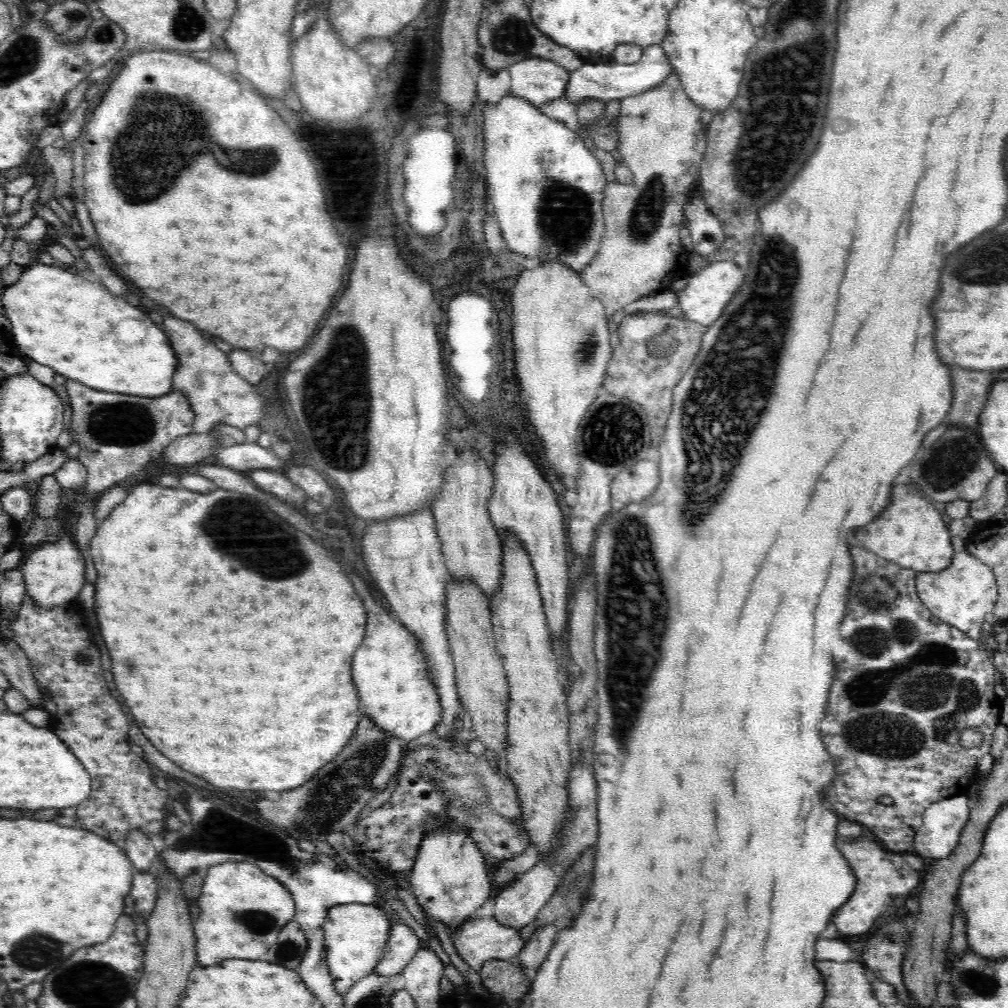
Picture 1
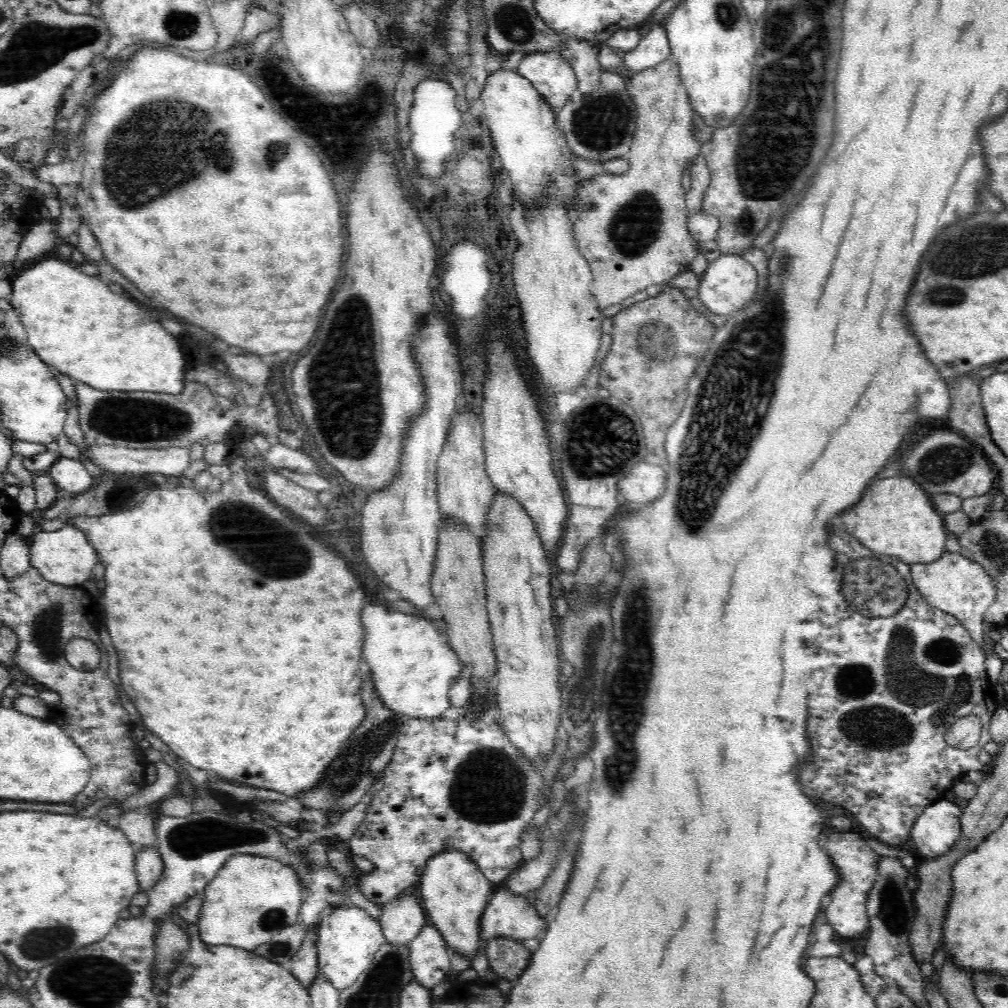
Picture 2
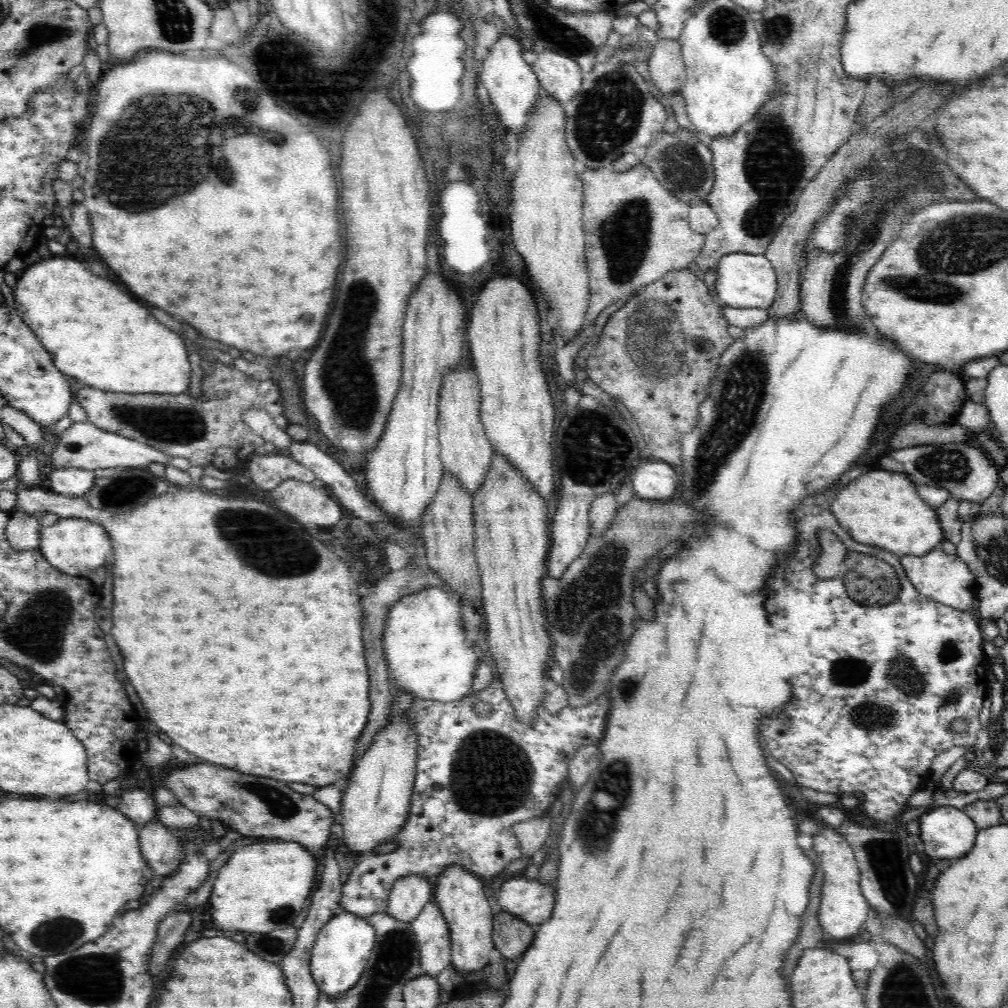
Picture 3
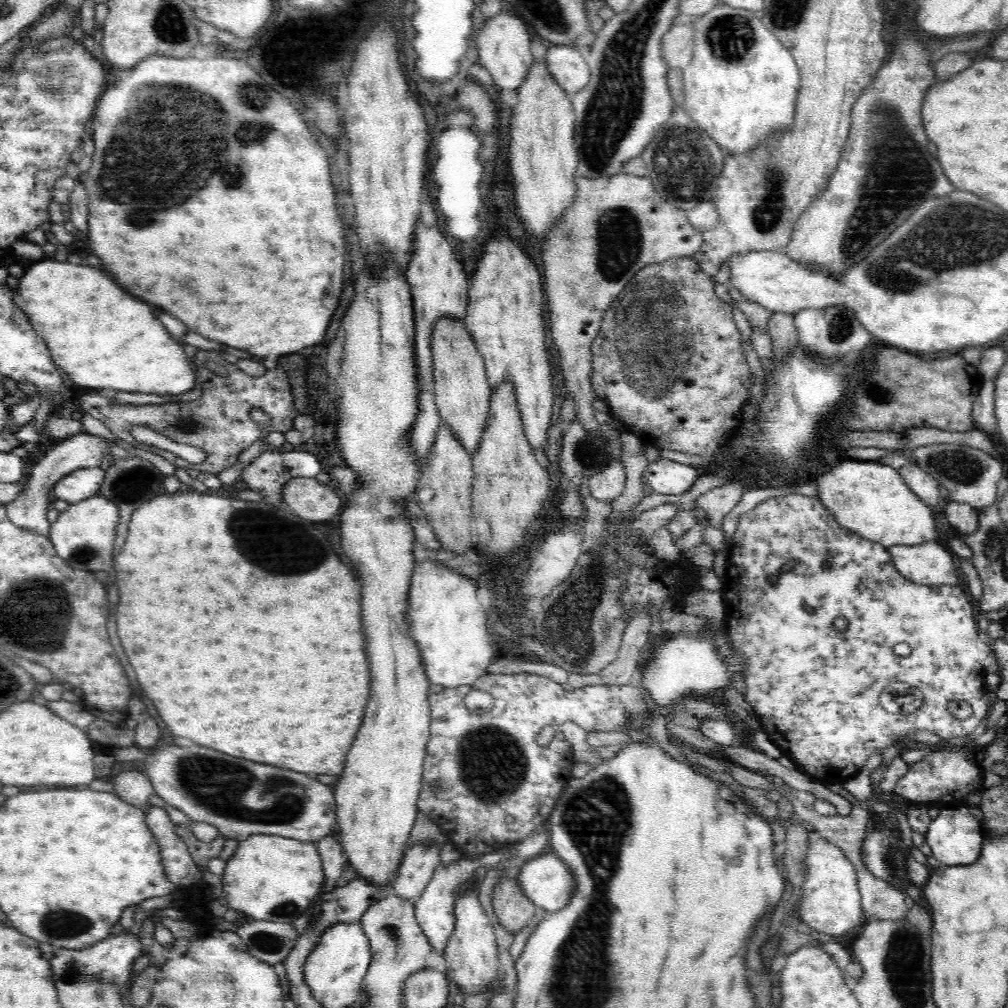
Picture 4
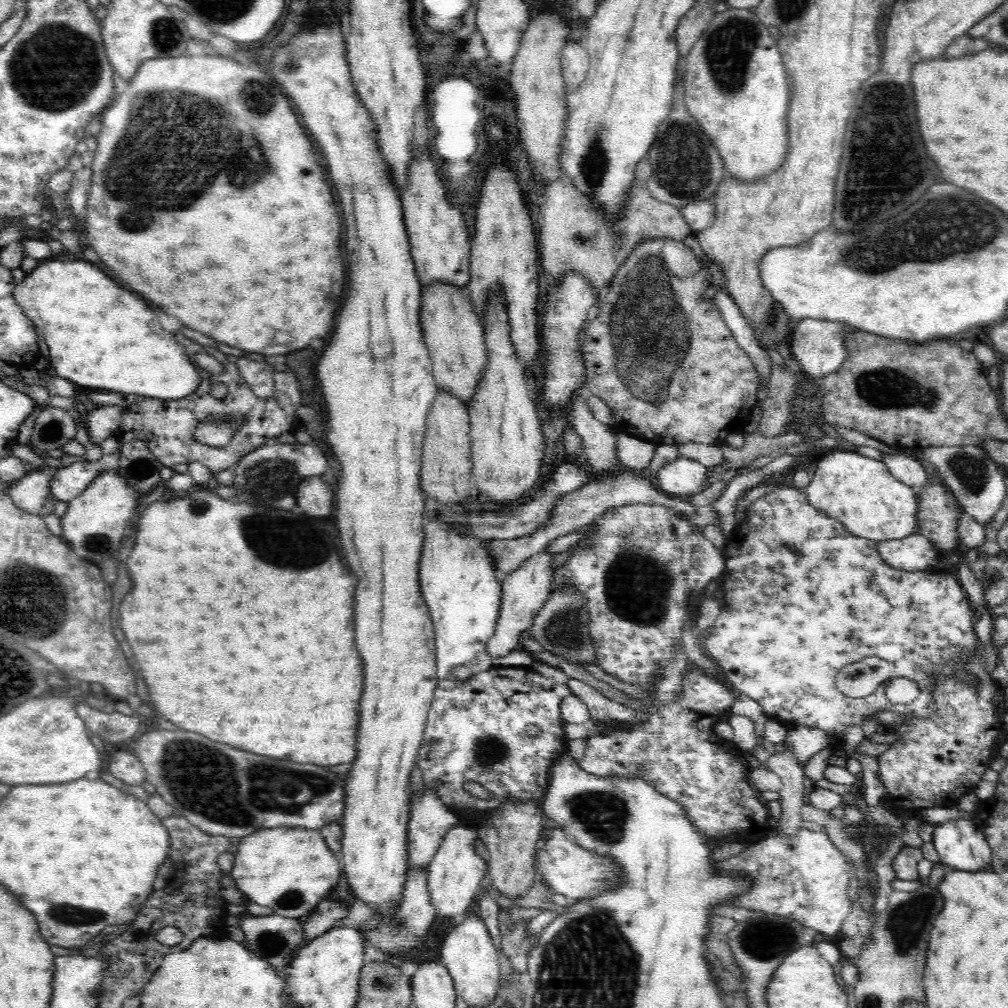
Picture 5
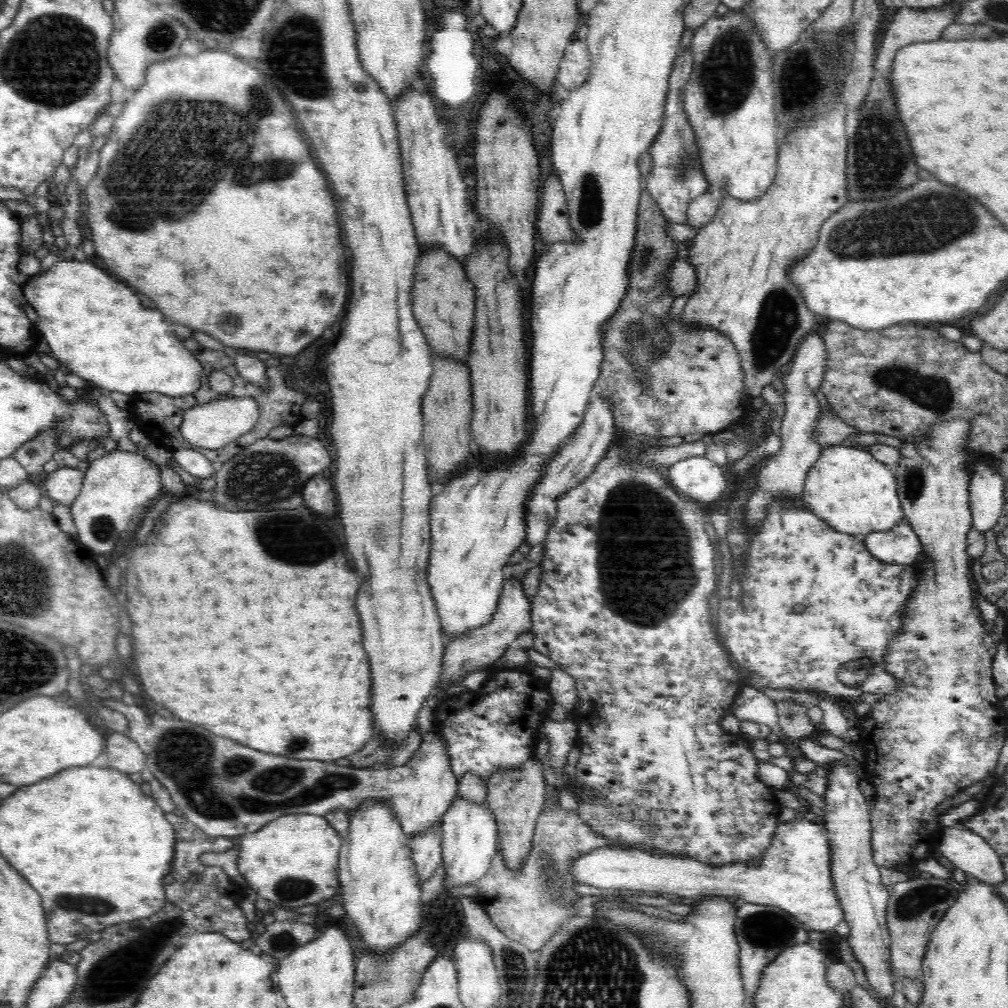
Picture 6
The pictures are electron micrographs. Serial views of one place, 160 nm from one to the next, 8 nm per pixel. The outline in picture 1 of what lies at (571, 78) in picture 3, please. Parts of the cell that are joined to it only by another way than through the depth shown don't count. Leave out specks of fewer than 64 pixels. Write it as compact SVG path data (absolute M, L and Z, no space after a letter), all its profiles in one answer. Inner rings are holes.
M540 57L521 60L516 64L512 64L508 69L511 74L510 93L527 100L536 107L564 96L566 87L568 86L569 76L572 73L558 63Z

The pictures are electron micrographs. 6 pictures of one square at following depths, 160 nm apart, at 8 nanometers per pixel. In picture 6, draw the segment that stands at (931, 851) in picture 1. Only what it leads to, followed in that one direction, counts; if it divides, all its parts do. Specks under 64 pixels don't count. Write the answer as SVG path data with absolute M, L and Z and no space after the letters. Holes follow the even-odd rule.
M960 826L946 827L940 840L939 852L969 878L992 885L1006 880L999 854L974 831Z

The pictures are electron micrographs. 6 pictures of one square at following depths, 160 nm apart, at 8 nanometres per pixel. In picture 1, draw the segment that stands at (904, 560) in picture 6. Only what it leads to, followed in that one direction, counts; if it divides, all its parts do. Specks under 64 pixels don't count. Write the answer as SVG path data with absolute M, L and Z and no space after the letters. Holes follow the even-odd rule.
M965 550L954 553L948 568L940 572L917 572L915 579L918 596L930 613L954 628L959 628L972 640L979 640L982 623L996 607L999 595L992 568Z

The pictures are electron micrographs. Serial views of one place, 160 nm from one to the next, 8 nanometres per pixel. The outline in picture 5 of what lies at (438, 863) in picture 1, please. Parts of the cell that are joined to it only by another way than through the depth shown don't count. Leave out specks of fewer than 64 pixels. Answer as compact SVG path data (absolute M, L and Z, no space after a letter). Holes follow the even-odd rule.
M470 909L459 919L442 943L441 963L453 978L457 995L469 1006L488 1006L500 988L500 962L488 928L478 913Z

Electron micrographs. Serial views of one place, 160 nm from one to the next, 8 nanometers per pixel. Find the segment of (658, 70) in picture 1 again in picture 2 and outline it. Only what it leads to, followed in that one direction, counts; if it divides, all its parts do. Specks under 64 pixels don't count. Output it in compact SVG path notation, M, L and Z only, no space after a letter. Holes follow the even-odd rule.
M661 23L650 26L648 33L640 39L638 46L630 52L623 54L623 66L627 68L625 73L618 73L626 81L634 75L640 74L642 70L654 68L662 60L666 60L671 54L665 28Z

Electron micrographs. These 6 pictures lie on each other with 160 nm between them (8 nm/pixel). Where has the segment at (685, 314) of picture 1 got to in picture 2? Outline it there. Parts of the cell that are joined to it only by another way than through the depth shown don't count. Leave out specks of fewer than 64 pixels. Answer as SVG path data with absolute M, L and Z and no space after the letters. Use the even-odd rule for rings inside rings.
M721 254L717 259L709 261L707 269L699 279L698 289L694 292L698 296L699 302L712 314L727 317L736 313L744 305L747 305L757 293L758 277L754 267L740 254Z

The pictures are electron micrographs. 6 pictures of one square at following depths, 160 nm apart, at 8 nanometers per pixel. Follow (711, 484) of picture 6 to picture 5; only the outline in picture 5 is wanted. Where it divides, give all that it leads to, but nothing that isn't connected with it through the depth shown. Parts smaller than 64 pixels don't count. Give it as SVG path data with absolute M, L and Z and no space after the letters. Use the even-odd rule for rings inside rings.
M678 457L655 473L656 483L666 494L688 496L702 492L708 486L708 468L697 460Z

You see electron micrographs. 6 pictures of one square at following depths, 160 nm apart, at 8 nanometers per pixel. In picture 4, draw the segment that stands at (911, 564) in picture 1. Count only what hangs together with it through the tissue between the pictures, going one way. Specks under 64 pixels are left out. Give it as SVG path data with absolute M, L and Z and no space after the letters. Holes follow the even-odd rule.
M842 460L834 470L816 478L812 492L844 528L887 549L902 544L937 542L932 508L904 482L898 470L878 461Z

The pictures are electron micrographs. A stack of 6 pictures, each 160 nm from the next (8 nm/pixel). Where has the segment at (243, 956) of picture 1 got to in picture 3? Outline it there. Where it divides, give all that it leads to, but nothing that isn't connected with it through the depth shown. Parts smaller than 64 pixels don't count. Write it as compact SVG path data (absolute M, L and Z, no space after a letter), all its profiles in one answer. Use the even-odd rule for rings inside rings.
M291 841L260 842L250 846L238 847L234 854L219 868L218 876L209 897L209 915L214 924L213 933L232 936L234 932L273 932L292 925L294 918L304 910L306 898L312 895L320 873L315 857L304 846Z

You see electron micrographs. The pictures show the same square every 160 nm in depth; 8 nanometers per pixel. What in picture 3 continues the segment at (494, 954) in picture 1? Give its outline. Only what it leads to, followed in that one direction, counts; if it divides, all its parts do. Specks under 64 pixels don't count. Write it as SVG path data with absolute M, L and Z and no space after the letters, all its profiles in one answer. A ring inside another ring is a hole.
M514 876L507 878L495 895L499 912L511 914L526 924L541 925L551 916L555 905L555 887Z

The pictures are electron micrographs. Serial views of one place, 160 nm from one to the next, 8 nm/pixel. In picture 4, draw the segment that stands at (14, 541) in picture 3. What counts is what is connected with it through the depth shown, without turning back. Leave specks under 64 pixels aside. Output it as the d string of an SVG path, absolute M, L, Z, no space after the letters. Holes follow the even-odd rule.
M87 432L70 435L61 441L55 441L47 449L46 454L38 461L29 475L24 479L24 490L16 500L8 503L6 507L8 520L17 528L23 528L36 534L47 536L51 523L46 518L46 512L53 506L53 486L64 478L79 469L100 467L106 452L110 453L107 440L98 435Z

